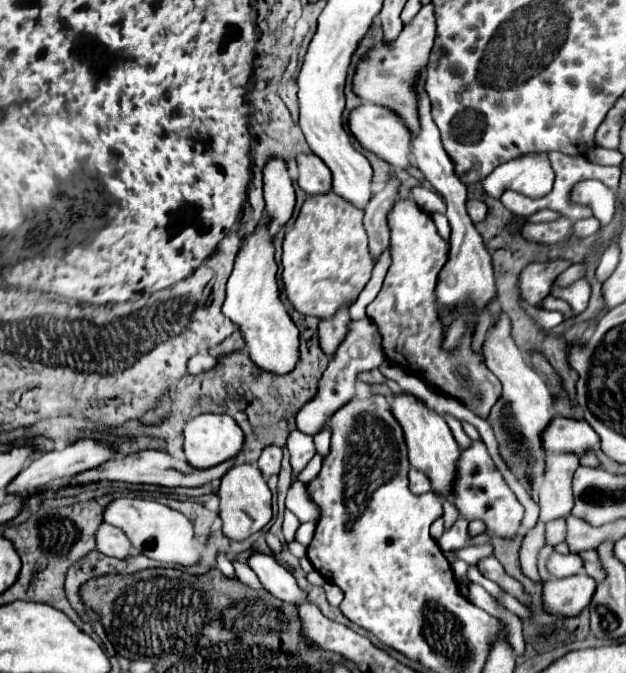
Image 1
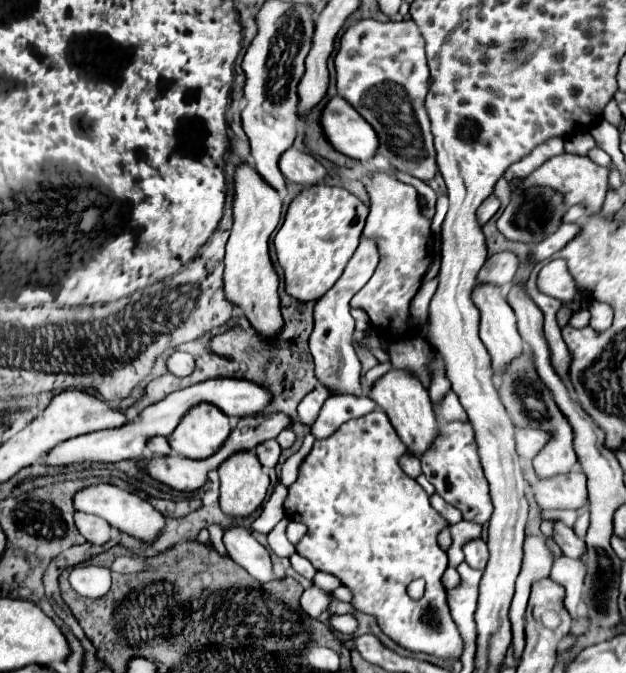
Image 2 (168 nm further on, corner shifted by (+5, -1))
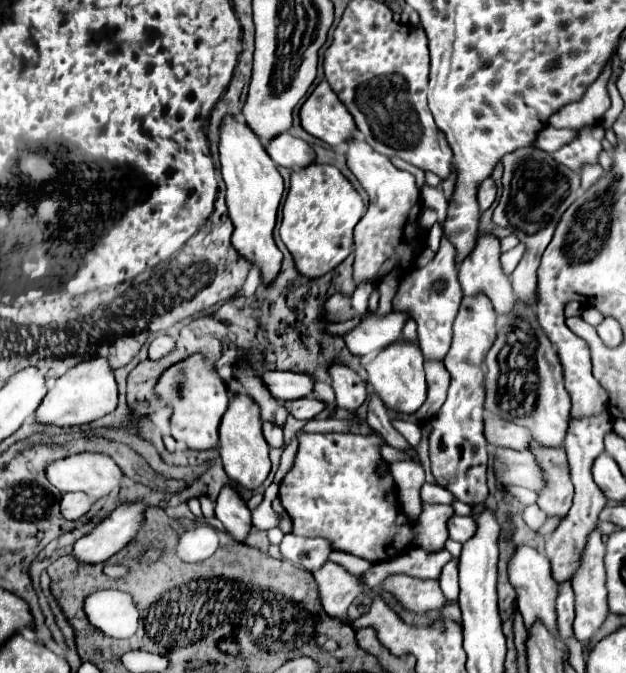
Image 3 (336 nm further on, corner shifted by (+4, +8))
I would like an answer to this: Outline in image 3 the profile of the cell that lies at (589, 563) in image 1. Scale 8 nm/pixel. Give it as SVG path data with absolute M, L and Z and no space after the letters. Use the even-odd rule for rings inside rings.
M531 443L531 451L537 457L537 463L545 471L547 487L539 493L537 505L547 513L547 517L563 517L573 499L573 485L569 479L569 465L563 449L545 449L537 443Z

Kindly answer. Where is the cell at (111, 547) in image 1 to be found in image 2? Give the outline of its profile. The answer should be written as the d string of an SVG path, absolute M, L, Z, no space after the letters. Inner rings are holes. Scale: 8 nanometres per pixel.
M74 512L74 522L78 532L88 540L96 544L104 544L110 540L110 524L94 514L86 512Z

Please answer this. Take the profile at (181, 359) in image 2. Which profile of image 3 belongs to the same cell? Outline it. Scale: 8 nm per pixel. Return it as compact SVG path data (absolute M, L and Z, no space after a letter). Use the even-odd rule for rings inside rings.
M159 335L153 343L151 343L151 347L149 347L149 357L153 359L153 361L157 361L157 359L163 359L167 353L171 353L175 349L175 339L173 337L167 337L167 335Z

